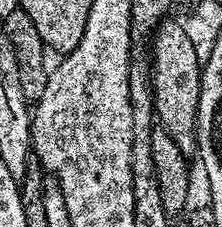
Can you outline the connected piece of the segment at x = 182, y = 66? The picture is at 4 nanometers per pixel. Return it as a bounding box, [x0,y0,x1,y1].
[151,18,203,158]

